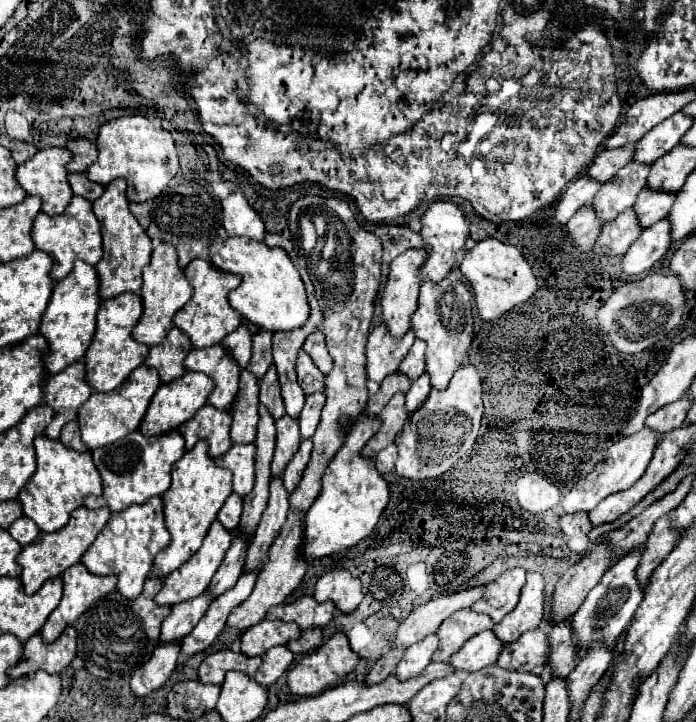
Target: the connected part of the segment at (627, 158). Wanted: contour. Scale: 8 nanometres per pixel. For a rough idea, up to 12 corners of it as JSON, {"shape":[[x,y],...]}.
{"shape":[[634,145],[604,149],[586,173],[610,181],[632,161]]}

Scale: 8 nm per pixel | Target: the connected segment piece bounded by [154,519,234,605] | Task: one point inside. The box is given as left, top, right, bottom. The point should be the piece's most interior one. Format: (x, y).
(189, 580)

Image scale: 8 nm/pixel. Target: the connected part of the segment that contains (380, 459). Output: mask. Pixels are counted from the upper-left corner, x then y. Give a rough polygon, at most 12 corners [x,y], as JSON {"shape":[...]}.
{"shape":[[388,445],[376,455],[376,469],[384,475],[394,469],[396,445]]}

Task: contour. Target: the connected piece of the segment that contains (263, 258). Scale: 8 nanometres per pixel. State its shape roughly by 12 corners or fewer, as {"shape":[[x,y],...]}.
{"shape":[[214,239],[210,261],[242,283],[230,305],[276,331],[302,327],[310,305],[280,247]]}

